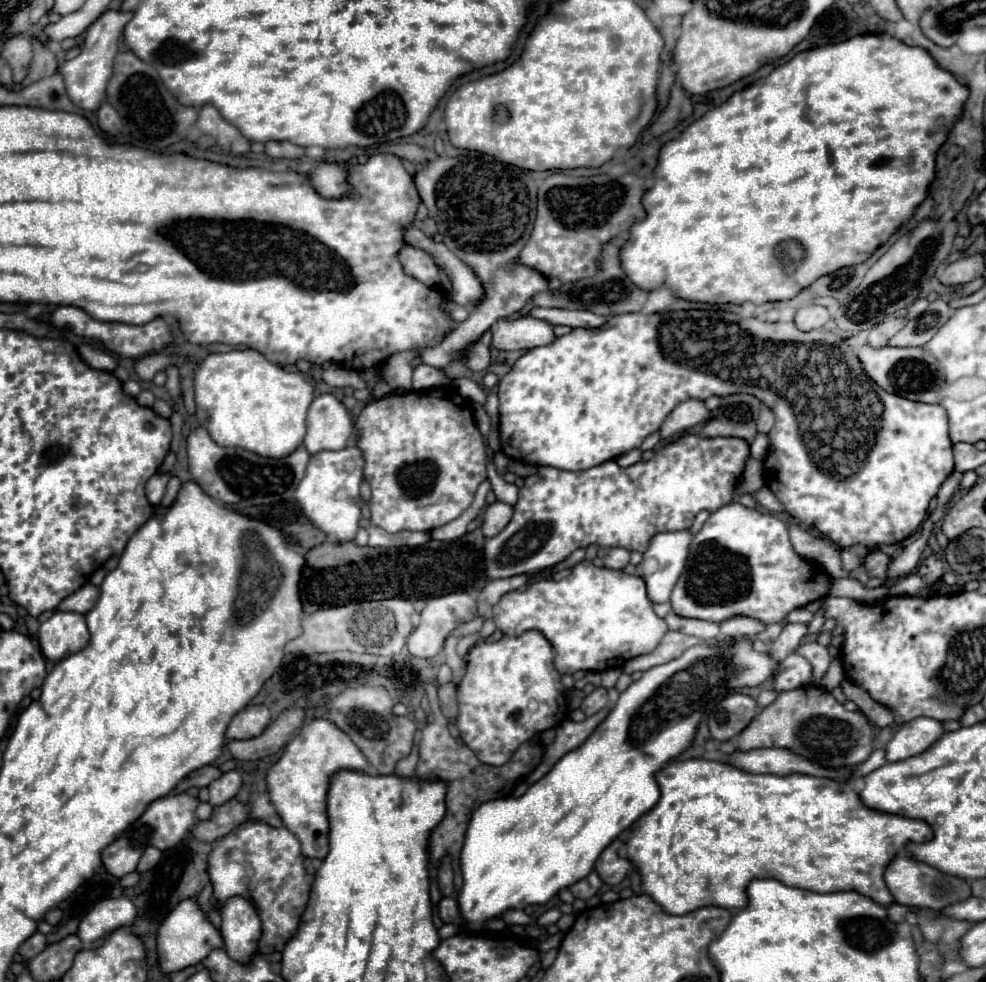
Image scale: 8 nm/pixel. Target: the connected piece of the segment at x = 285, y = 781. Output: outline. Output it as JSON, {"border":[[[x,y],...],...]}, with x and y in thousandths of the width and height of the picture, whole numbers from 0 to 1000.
{"border":[[[316,732],[304,740],[304,744],[288,761],[286,771],[274,781],[270,789],[274,818],[284,830],[286,838],[306,858],[310,873],[329,875],[333,867],[333,830],[331,830],[331,808],[337,787],[345,783],[375,785],[373,773],[359,759],[359,755],[341,740],[335,732]]]}

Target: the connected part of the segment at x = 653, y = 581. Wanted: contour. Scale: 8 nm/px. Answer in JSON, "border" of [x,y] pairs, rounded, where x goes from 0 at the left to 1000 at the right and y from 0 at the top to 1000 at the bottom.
{"border":[[[700,541],[667,543],[647,573],[647,586],[655,592],[659,612],[671,614],[680,610],[682,598],[688,592],[702,551]]]}

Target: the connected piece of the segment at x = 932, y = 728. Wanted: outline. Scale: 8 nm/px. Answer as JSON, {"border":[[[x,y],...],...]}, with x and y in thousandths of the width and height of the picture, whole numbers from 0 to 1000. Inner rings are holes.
{"border":[[[931,730],[923,736],[919,736],[907,753],[899,759],[899,773],[901,775],[911,775],[911,773],[921,773],[927,769],[933,769],[935,765],[943,763],[955,748],[957,748],[957,738],[949,732],[941,730]]]}

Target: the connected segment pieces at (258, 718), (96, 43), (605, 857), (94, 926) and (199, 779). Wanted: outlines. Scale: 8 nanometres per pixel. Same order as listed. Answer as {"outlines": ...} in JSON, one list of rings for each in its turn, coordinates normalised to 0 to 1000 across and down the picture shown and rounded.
{"outlines":[[[[268,718],[247,720],[231,738],[229,753],[256,753],[262,751],[274,736],[274,724]]],[[[112,9],[112,11],[103,13],[89,27],[83,54],[79,58],[71,60],[71,62],[65,62],[65,66],[61,68],[61,74],[63,74],[65,85],[67,85],[69,99],[81,111],[85,111],[85,113],[97,113],[99,107],[101,107],[101,103],[105,101],[108,87],[110,87],[110,80],[114,76],[114,62],[116,62],[116,56],[120,54],[120,46],[122,46],[124,32],[126,32],[128,23],[134,17],[136,17],[134,11],[124,11],[124,9]]],[[[627,852],[623,858],[619,858],[619,863],[615,863],[615,867],[611,867],[611,871],[606,873],[602,885],[606,887],[609,895],[617,901],[627,901],[639,887],[639,877],[631,873],[629,865],[633,860],[633,854]]],[[[130,913],[105,915],[95,922],[95,926],[83,936],[79,944],[79,954],[83,960],[95,960],[95,966],[105,960],[112,948],[120,944],[134,942],[138,934],[138,924]]],[[[209,779],[205,783],[201,783],[201,785],[195,785],[189,793],[185,793],[181,797],[176,808],[187,808],[187,805],[191,805],[195,801],[211,801],[213,799],[211,789],[213,789],[213,795],[217,795],[217,793],[221,793],[225,789],[225,785],[221,781],[217,781],[217,779]]]]}

